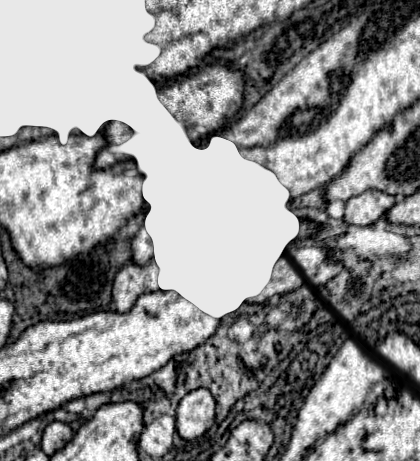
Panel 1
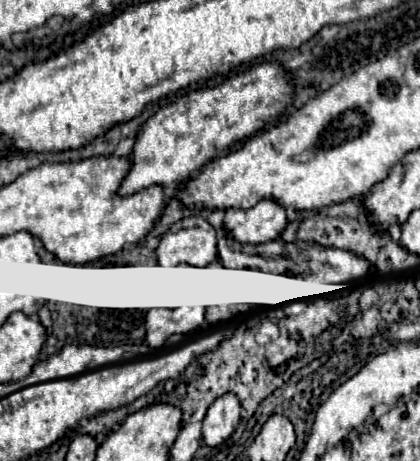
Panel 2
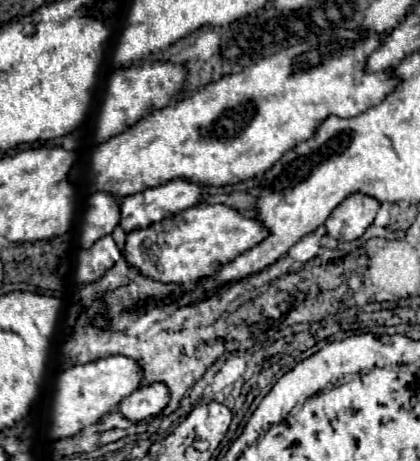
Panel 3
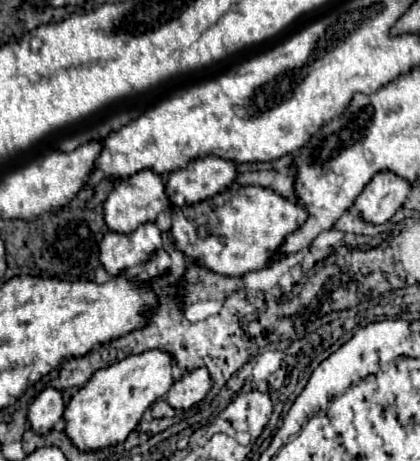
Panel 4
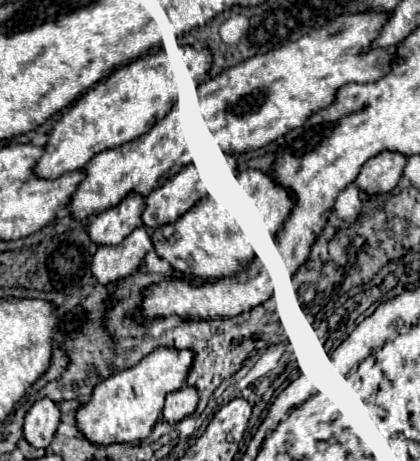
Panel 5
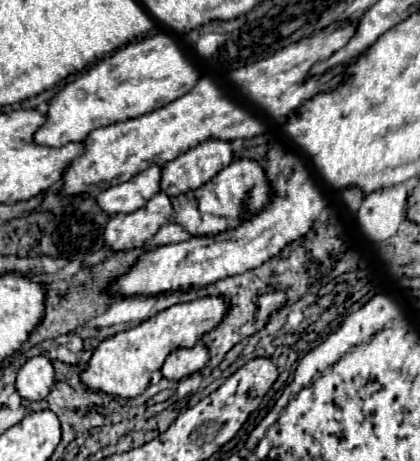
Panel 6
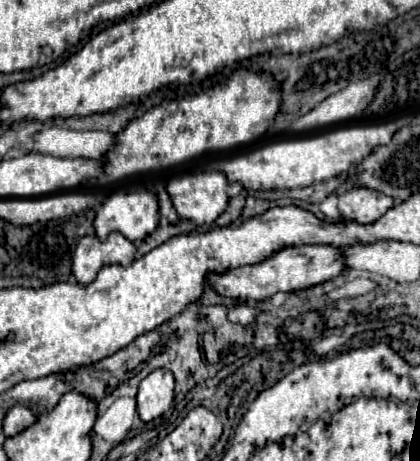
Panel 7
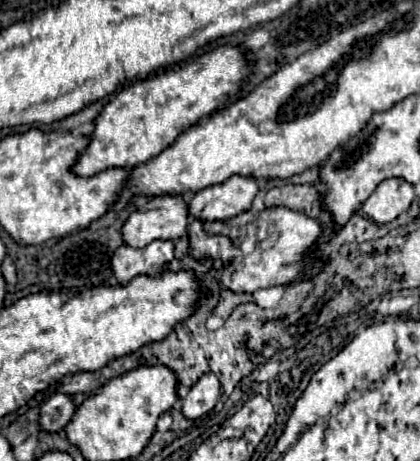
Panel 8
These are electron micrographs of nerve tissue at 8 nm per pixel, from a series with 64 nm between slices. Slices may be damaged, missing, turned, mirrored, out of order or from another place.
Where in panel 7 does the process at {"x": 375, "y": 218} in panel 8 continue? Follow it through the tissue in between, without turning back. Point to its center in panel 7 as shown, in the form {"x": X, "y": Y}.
{"x": 363, "y": 205}

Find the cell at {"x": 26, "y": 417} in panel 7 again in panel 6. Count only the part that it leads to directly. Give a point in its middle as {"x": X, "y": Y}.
{"x": 35, "y": 380}

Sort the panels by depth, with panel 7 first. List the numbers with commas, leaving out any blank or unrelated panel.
7, 1, 2, 8, 4, 3, 5, 6

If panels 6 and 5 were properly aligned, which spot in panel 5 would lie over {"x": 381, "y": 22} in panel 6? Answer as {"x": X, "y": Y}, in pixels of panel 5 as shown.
{"x": 392, "y": 32}

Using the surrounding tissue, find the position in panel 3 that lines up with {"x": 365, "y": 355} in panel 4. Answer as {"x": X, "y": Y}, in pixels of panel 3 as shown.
{"x": 328, "y": 365}

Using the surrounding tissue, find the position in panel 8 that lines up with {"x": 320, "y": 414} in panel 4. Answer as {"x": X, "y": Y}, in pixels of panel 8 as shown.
{"x": 323, "y": 423}

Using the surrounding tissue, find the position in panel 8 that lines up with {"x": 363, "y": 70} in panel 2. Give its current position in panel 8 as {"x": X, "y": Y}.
{"x": 336, "y": 35}

